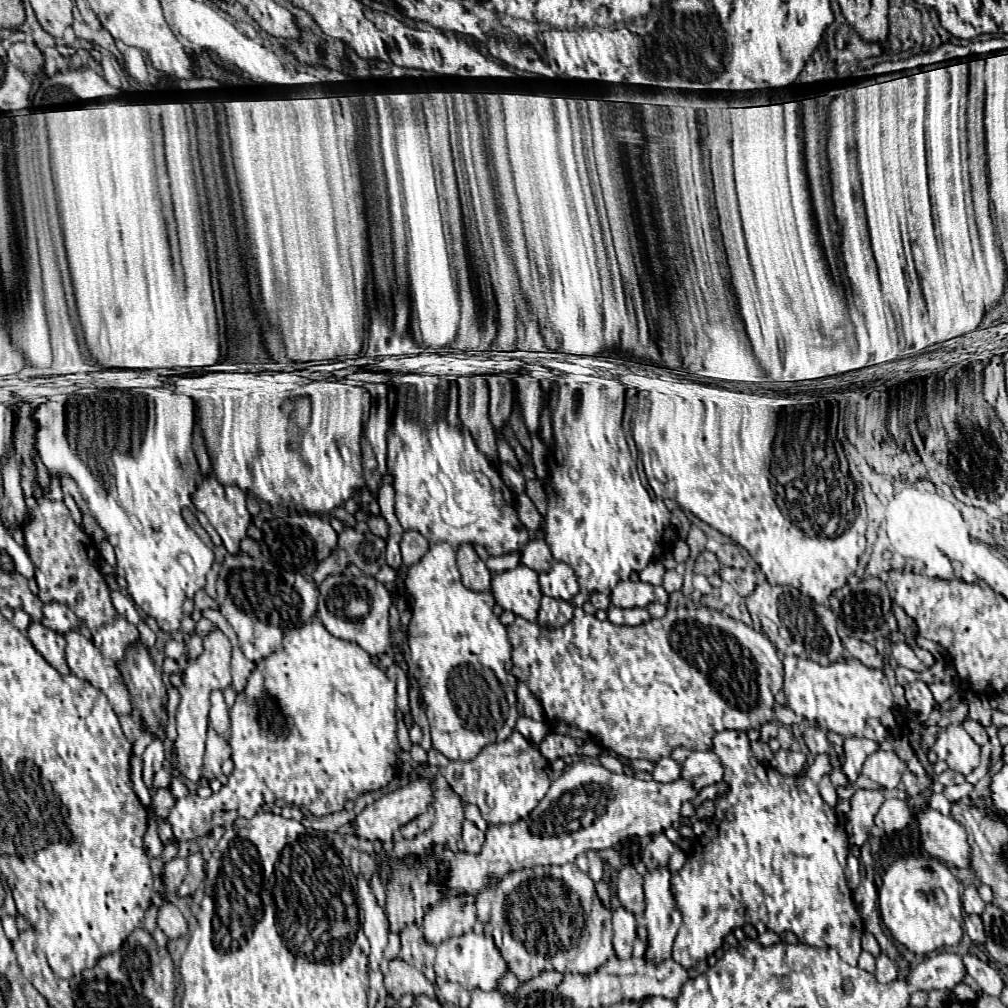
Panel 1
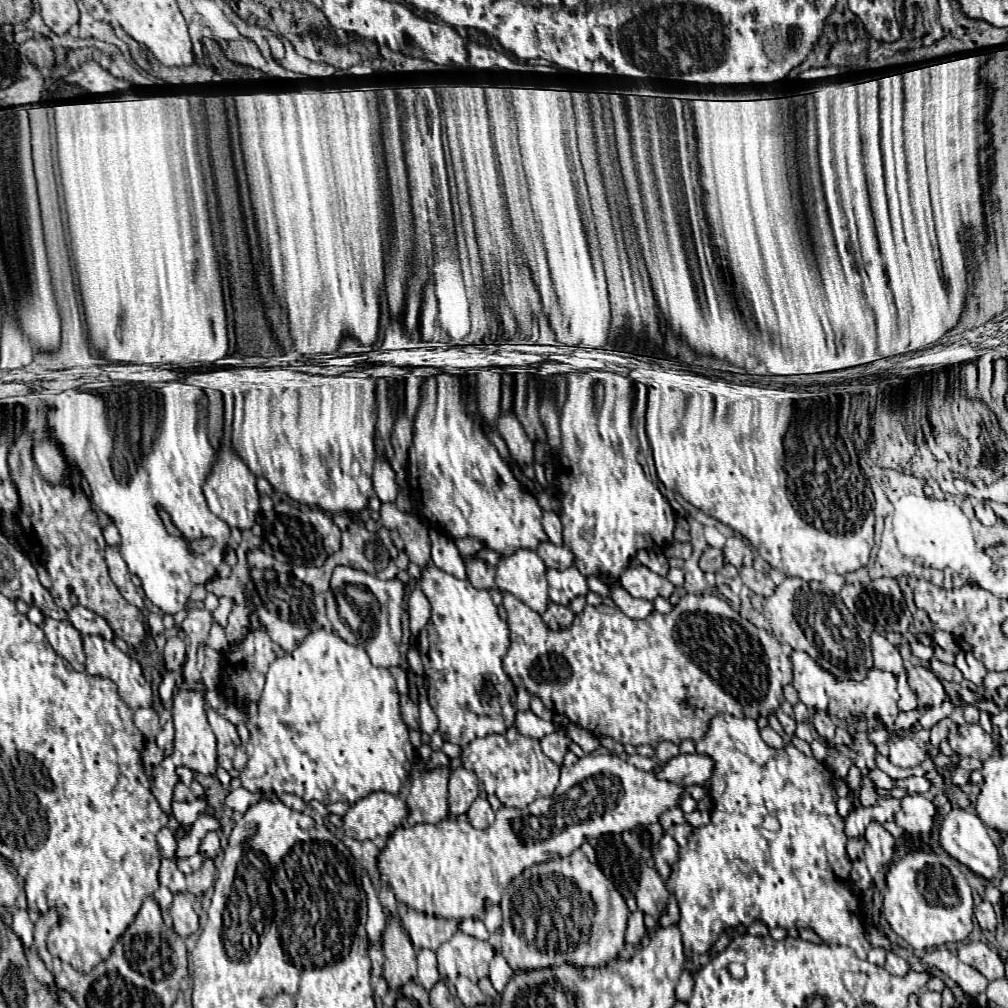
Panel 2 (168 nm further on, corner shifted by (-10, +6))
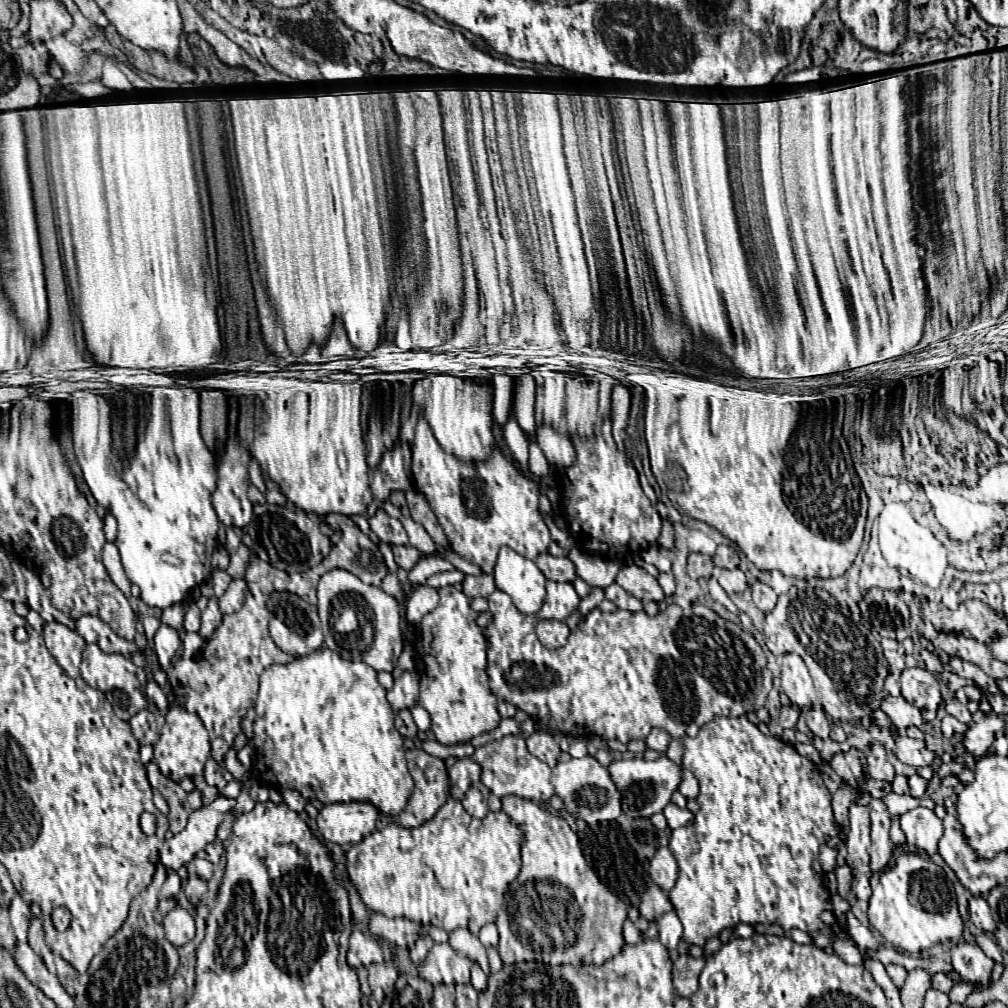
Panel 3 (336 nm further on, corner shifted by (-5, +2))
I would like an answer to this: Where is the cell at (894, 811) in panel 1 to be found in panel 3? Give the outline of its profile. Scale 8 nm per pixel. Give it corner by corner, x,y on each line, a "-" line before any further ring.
916,807
900,815
900,825
902,831
906,833
908,845
926,851
930,857
938,853
938,841
944,833
944,827
942,827
942,819
938,819
932,809

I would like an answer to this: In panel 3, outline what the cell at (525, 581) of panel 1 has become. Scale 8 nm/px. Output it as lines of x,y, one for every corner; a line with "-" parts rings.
502,547
494,567
496,587
508,593
514,605
526,613
536,615
546,597
546,577
534,561
516,553
510,547

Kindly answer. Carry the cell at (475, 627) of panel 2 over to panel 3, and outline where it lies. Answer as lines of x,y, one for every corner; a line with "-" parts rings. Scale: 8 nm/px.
442,587
440,589
440,605
434,611
426,614
419,626
420,636
415,645
417,651
422,652
422,657
420,657
422,671
417,672
420,678
419,704
430,713
432,731
442,745
470,741
486,731
492,731
500,723
500,715
496,709
498,699
492,695
492,691
488,687
488,675
486,675
488,641
486,641
482,627
478,627
474,623
474,619
476,619
476,613
470,609
468,597
462,591
456,591
454,587

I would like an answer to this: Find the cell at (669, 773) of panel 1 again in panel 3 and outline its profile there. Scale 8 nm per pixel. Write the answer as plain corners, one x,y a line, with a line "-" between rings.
652,729
650,731
650,735
646,737
646,745
648,745
648,749
654,749
654,751
660,751
660,753
664,753
666,751
666,747
668,747
668,743
670,743
670,735
664,731
664,729

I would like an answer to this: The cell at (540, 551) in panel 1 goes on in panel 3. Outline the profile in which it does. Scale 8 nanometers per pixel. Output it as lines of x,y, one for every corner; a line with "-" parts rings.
542,553
536,557
536,565
540,571
558,583
572,583
576,579
576,569
574,563
568,557
554,557
550,553

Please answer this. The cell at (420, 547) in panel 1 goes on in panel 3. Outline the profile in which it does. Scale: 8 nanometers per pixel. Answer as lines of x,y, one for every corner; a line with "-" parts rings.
378,509
370,519
370,529
372,533
382,541
390,545
408,545
408,535
402,527
402,523
390,515
384,513
384,509

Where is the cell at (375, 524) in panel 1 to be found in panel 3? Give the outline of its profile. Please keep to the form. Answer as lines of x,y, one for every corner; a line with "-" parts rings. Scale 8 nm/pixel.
394,545
392,551
394,551
396,563
402,569
406,569
406,571
410,571
418,563
418,559
420,559
420,551
416,547
412,547
412,545
398,545
398,547

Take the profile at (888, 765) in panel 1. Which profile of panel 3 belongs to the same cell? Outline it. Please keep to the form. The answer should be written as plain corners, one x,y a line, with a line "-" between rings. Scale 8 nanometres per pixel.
902,735
896,739
896,757
906,765
924,767
932,765
938,755
926,747
924,739
910,739
908,735

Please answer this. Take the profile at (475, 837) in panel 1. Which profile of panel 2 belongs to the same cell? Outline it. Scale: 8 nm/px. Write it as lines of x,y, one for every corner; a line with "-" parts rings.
477,797
473,801
471,809
467,811
467,817
469,817
469,823
475,829
487,829
495,821
495,813
493,813
489,801
487,799
481,799
481,797

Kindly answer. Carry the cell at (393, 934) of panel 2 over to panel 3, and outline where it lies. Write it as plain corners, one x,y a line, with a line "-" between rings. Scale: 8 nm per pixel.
384,963
382,965
370,965
368,969
368,983
372,989
372,997
382,1005
384,997
394,991
394,983
398,979
398,969
390,969

